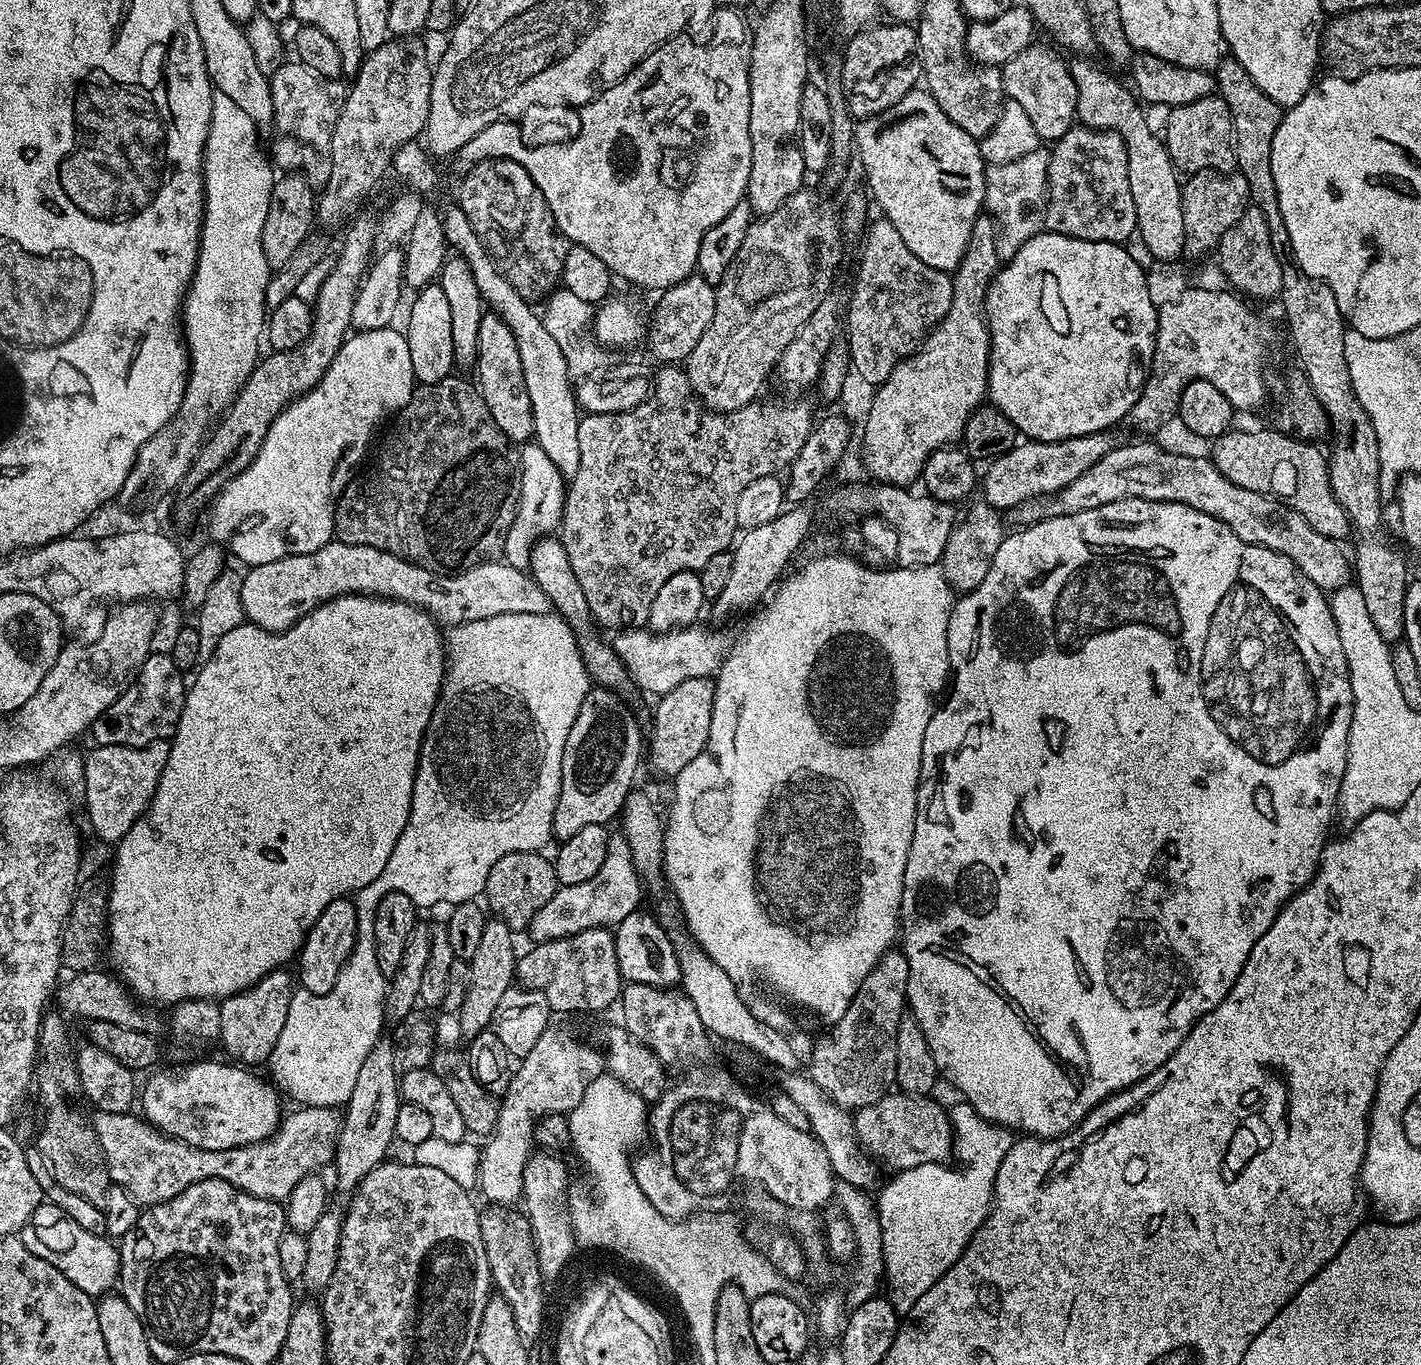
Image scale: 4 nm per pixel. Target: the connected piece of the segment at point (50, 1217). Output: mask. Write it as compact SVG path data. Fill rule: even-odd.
M42 1202L21 1229L20 1237L32 1254L61 1270L74 1286L90 1297L98 1298L109 1293L119 1279L119 1249L107 1237L87 1233L58 1206Z

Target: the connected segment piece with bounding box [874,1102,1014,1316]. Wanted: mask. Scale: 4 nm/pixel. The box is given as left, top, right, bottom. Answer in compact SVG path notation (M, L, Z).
M959 1102L950 1108L950 1119L954 1133L954 1156L964 1165L961 1168L951 1168L951 1163L919 1164L913 1168L897 1171L896 1176L874 1200L876 1217L880 1223L882 1234L882 1258L884 1259L884 1274L882 1277L886 1286L886 1298L891 1302L897 1315L905 1316L913 1308L918 1298L958 1262L958 1258L966 1250L972 1236L982 1226L992 1208L992 1183L996 1181L998 1166L1002 1158L1014 1143L1014 1136L1002 1124L992 1124L983 1120L967 1102Z

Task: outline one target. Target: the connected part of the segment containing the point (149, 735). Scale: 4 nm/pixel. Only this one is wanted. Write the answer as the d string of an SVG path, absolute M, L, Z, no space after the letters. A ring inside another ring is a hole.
M153 651L146 658L146 662L140 667L140 672L136 680L123 694L119 696L108 709L94 723L90 729L90 736L96 739L97 745L106 746L130 746L131 748L141 748L150 742L168 740L176 735L176 727L182 718L182 706L186 695L186 676L178 666L174 666L171 655L167 651Z

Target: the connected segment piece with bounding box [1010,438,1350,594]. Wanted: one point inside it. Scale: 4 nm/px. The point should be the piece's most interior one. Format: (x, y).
(1141, 470)

